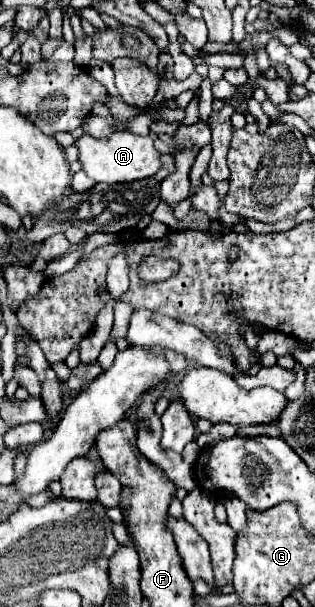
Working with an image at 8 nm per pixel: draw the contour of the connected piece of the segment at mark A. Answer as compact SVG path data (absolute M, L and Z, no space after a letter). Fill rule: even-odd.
M113 132L105 138L95 138L91 134L83 134L75 140L75 146L79 148L79 162L83 166L83 172L95 182L133 182L149 178L161 168L159 152L155 150L151 136L139 136L133 132Z

